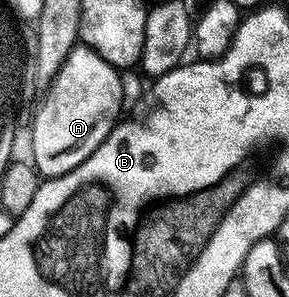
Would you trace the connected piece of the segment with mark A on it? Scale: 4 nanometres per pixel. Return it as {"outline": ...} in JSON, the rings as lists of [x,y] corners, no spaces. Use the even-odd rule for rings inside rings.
{"outline":[[[75,46],[71,49],[49,81],[50,89],[46,97],[41,97],[28,128],[29,155],[39,177],[68,174],[106,141],[106,135],[123,115],[122,80],[118,76],[121,76],[119,69],[104,62],[91,48]]]}

